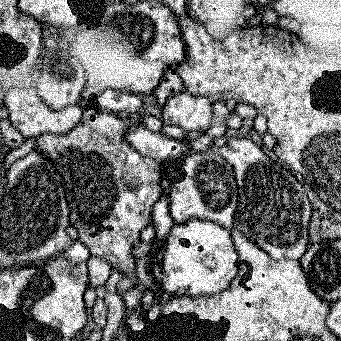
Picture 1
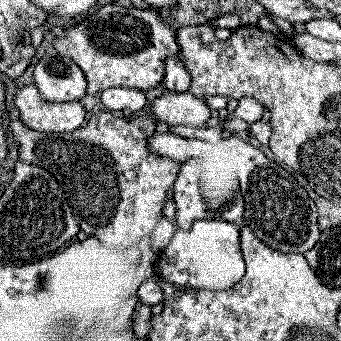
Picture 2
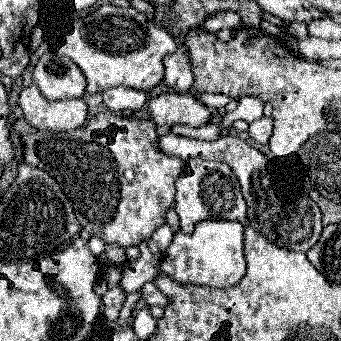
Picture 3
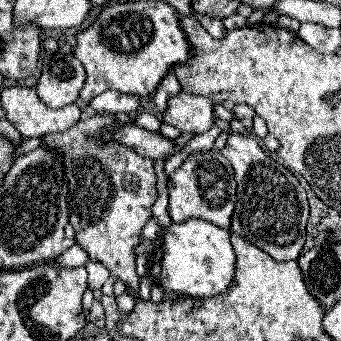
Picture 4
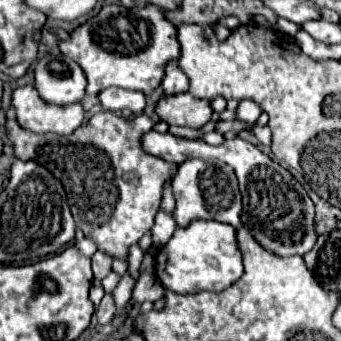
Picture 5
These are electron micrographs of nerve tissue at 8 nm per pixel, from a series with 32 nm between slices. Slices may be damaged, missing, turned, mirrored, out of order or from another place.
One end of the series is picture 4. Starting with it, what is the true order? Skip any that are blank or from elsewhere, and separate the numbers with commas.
4, 1, 5, 2, 3

